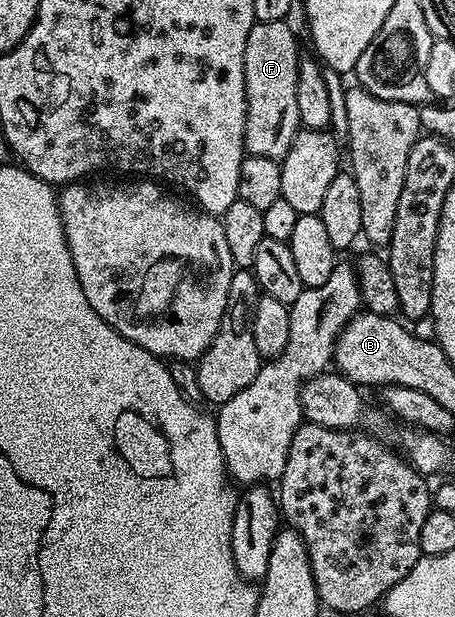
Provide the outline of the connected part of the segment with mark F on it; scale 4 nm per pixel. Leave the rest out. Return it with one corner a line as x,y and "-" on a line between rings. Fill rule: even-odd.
286,20
256,22
244,48
244,86
246,87
246,151
281,161
300,130
296,110
298,40

